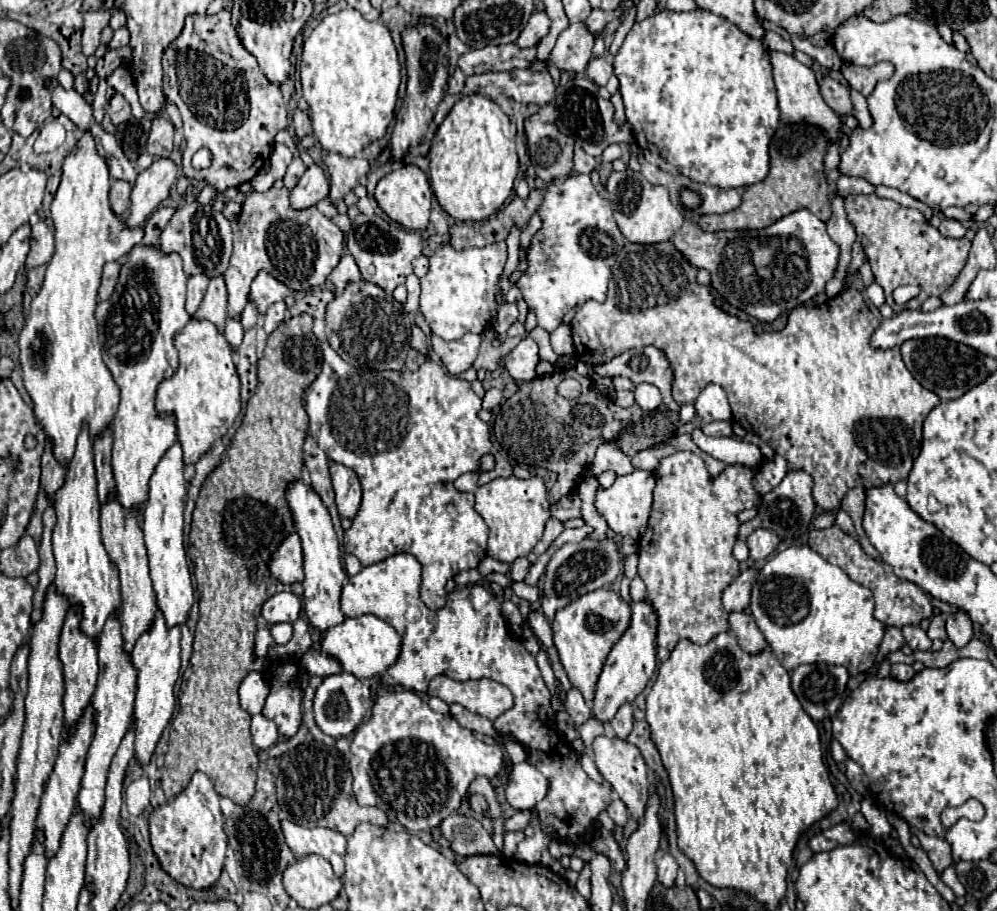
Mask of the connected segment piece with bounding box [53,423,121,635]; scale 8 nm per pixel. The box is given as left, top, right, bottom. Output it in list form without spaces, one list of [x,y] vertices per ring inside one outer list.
[[[85,423],[77,439],[75,455],[69,461],[65,483],[55,493],[55,511],[57,511],[57,525],[53,529],[53,551],[57,561],[55,585],[59,587],[59,591],[63,591],[63,595],[67,595],[69,603],[83,603],[83,631],[87,631],[87,635],[99,635],[107,617],[113,611],[119,611],[121,595],[119,595],[119,571],[115,563],[109,559],[101,541],[97,477],[93,465],[93,439]]]

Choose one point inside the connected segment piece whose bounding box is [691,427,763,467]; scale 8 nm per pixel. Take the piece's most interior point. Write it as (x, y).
(730, 450)

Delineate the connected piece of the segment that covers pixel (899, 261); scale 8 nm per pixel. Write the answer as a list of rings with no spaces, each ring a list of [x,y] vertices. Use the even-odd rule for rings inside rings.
[[[849,195],[845,197],[845,211],[849,223],[855,227],[857,241],[863,245],[871,271],[875,275],[875,283],[879,283],[885,291],[887,305],[895,313],[903,309],[921,309],[921,303],[931,295],[941,295],[953,281],[955,275],[963,269],[971,241],[967,237],[951,239],[943,237],[939,229],[929,225],[919,209],[903,207],[895,201],[871,195]],[[901,285],[919,285],[921,293],[907,301],[905,305],[897,305],[893,301],[893,291]]]

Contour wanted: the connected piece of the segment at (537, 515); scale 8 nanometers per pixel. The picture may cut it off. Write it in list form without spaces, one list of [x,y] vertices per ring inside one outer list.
[[[541,477],[531,479],[493,479],[487,485],[477,486],[474,489],[475,509],[485,519],[489,527],[489,541],[487,541],[487,555],[491,555],[497,561],[513,563],[517,557],[527,557],[531,549],[539,543],[543,537],[543,527],[549,517],[559,519],[561,523],[579,517],[581,515],[581,497],[579,491],[571,491],[565,497],[561,497],[557,503],[549,503],[545,495],[545,485]]]

